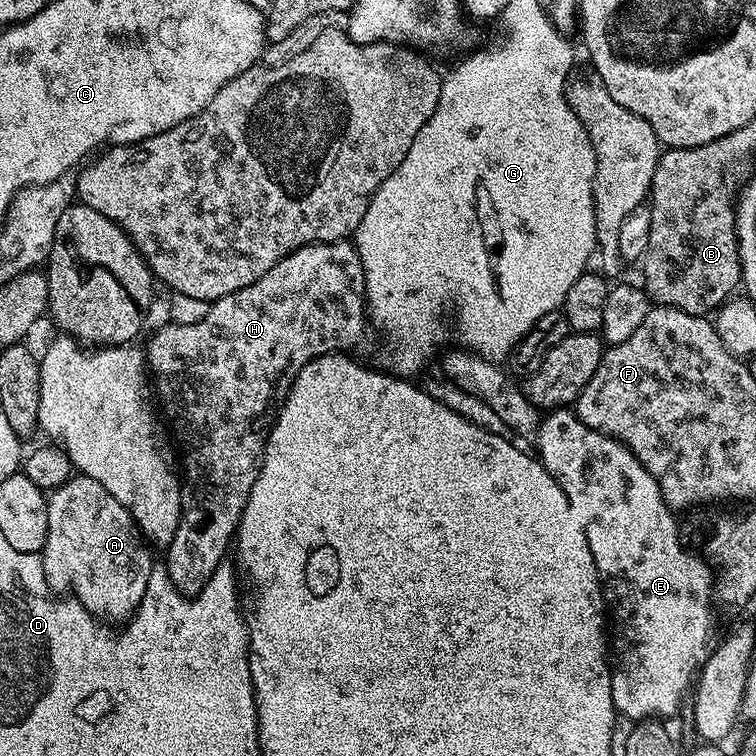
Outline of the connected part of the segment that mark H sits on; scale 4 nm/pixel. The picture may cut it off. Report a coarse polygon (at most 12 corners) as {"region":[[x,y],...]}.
{"region":[[355,243],[307,244],[146,345],[182,457],[166,547],[225,559],[302,366],[366,328]]}

